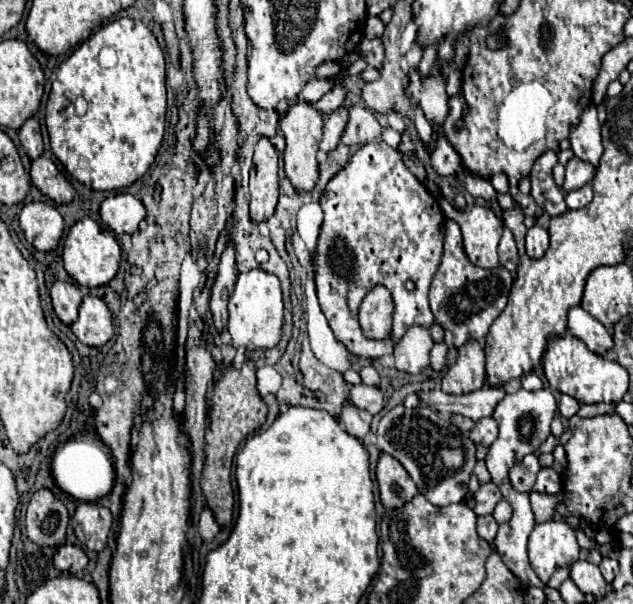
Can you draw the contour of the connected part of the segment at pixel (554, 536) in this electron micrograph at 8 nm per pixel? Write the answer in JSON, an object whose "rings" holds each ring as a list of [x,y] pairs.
{"rings":[[[564,521],[538,523],[528,541],[530,565],[544,583],[558,567],[572,565],[578,559],[578,551],[574,531]]]}

